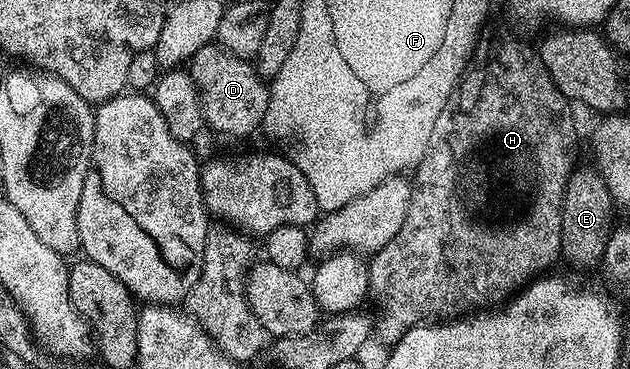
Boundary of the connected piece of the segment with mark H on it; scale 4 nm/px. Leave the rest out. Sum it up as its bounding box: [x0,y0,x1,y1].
[368,37,576,344]

